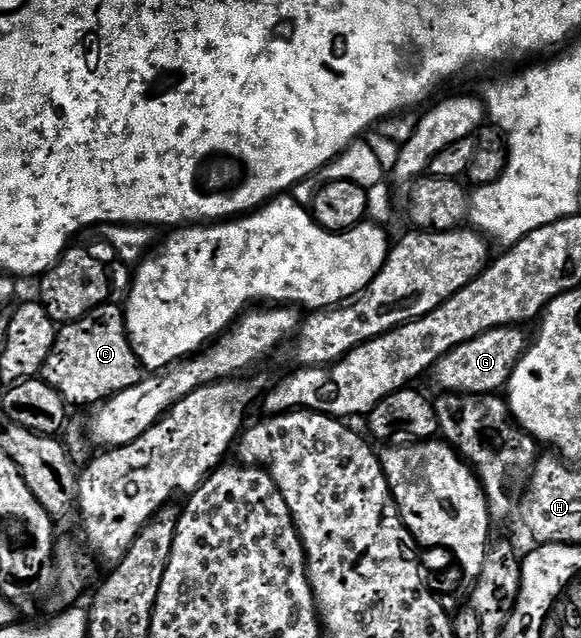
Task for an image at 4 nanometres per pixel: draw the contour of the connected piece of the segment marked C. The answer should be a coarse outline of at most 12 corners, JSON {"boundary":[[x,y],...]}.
{"boundary":[[123,309],[56,331],[39,377],[73,407],[146,377]]}

